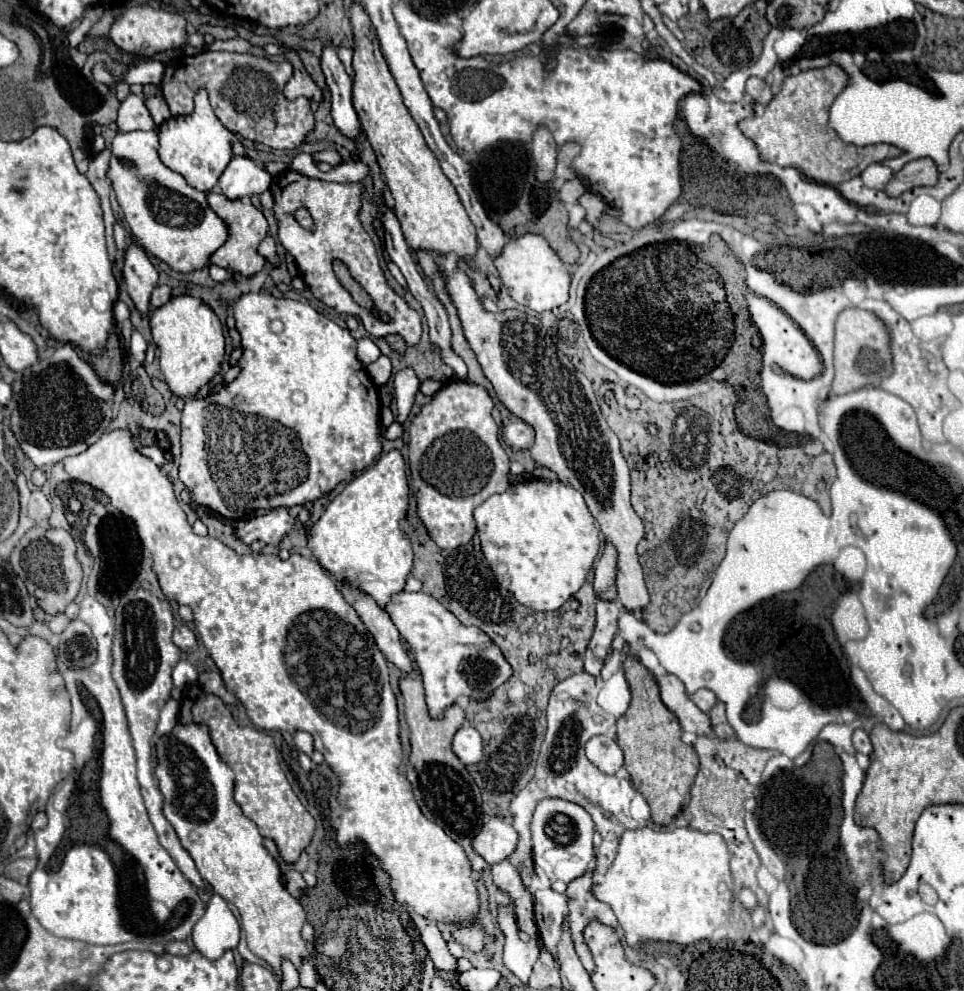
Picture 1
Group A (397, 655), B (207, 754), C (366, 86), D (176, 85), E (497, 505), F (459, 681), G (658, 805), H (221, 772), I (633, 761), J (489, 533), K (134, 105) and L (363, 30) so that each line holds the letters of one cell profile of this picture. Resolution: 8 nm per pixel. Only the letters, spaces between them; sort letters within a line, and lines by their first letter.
A
B H
C L
D
E J
F
G I
K

